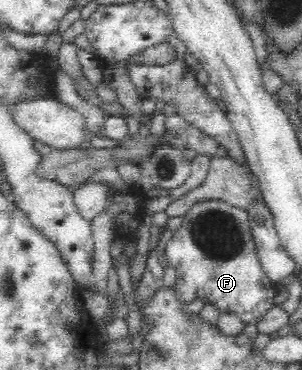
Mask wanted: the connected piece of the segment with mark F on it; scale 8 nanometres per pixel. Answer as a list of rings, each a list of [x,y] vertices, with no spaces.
[[[205,199],[190,207],[182,218],[181,226],[174,231],[166,248],[169,266],[173,267],[177,274],[177,299],[185,303],[202,299],[206,304],[215,306],[220,313],[234,313],[243,324],[256,325],[265,311],[275,306],[275,287],[262,269],[248,212],[225,201]]]

